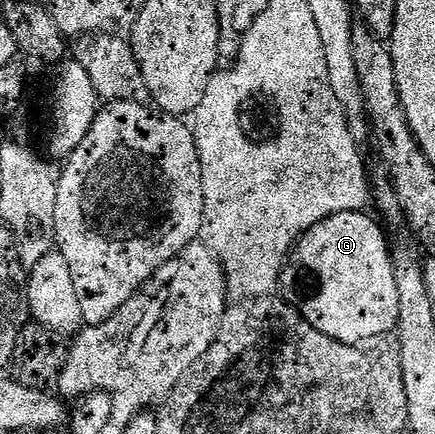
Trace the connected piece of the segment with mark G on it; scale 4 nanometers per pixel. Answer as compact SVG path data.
M354 210L321 220L301 235L283 267L282 297L317 332L347 346L378 340L399 325L399 297L389 238L387 242L384 227L369 215Z

